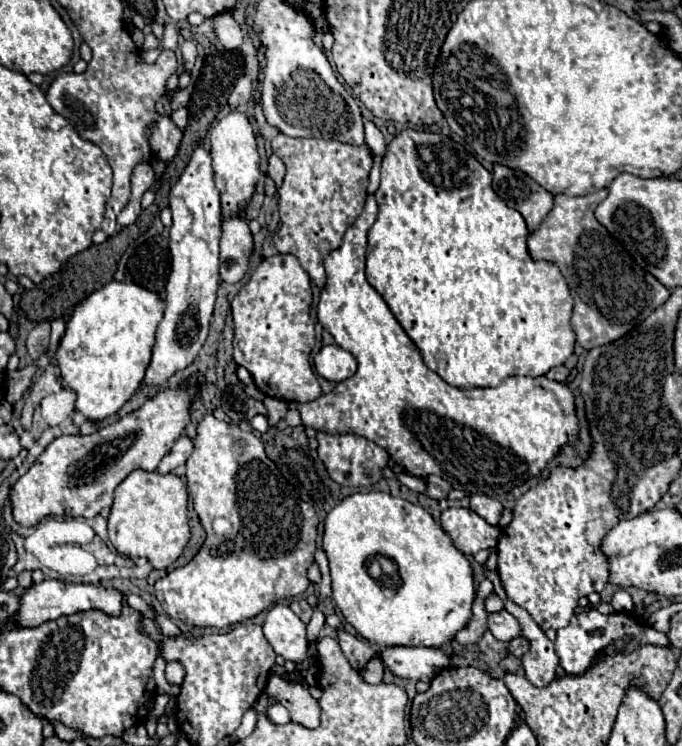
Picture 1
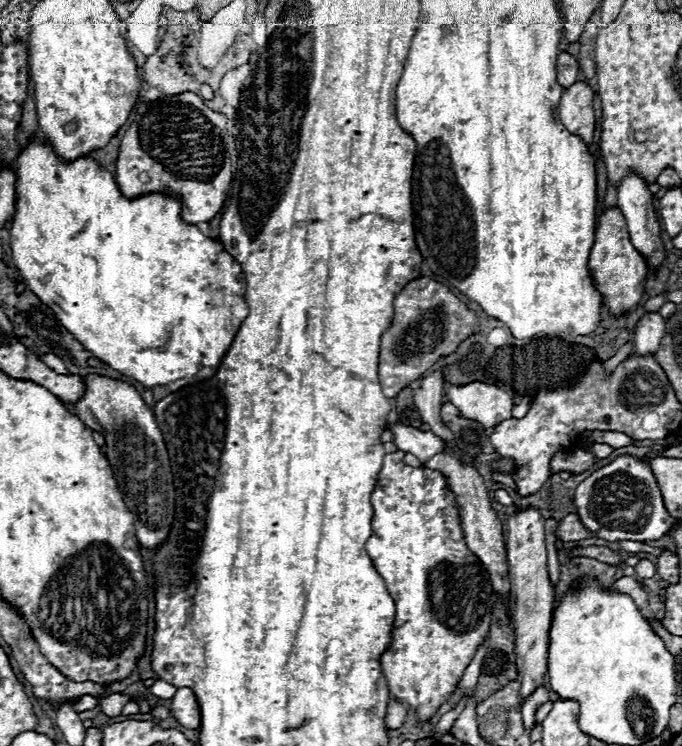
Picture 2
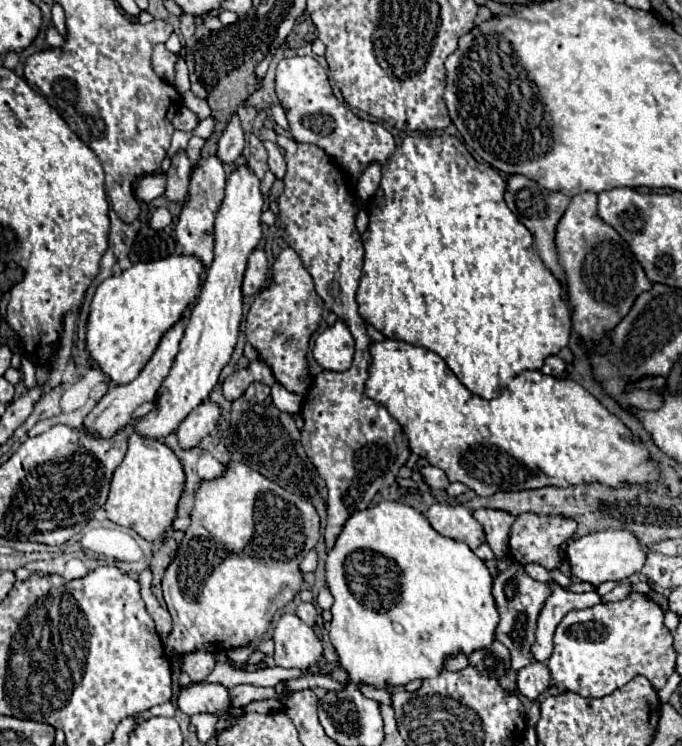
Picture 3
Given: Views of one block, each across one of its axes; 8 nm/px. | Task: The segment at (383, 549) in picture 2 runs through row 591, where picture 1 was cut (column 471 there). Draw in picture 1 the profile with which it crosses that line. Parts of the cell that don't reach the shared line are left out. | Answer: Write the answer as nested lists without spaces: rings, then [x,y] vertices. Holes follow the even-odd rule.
[[[374,200],[374,204],[370,204],[370,210],[366,208],[366,212],[362,212],[356,222],[344,232],[340,248],[328,252],[328,256],[324,258],[326,284],[320,290],[320,302],[316,310],[322,328],[332,334],[334,342],[340,348],[348,350],[356,358],[358,370],[352,378],[336,384],[330,394],[320,396],[316,402],[288,402],[288,406],[300,410],[302,426],[306,428],[328,434],[356,434],[376,442],[390,454],[390,458],[398,466],[402,466],[412,476],[428,478],[430,474],[436,474],[452,488],[466,494],[488,494],[492,498],[504,496],[512,488],[538,476],[560,450],[560,446],[566,444],[570,438],[576,438],[578,418],[574,412],[574,394],[566,384],[548,380],[546,376],[514,376],[506,378],[496,388],[462,390],[446,384],[436,372],[432,372],[422,362],[420,350],[398,324],[388,304],[368,284],[364,276],[366,234],[376,222],[376,216],[378,204]]]

